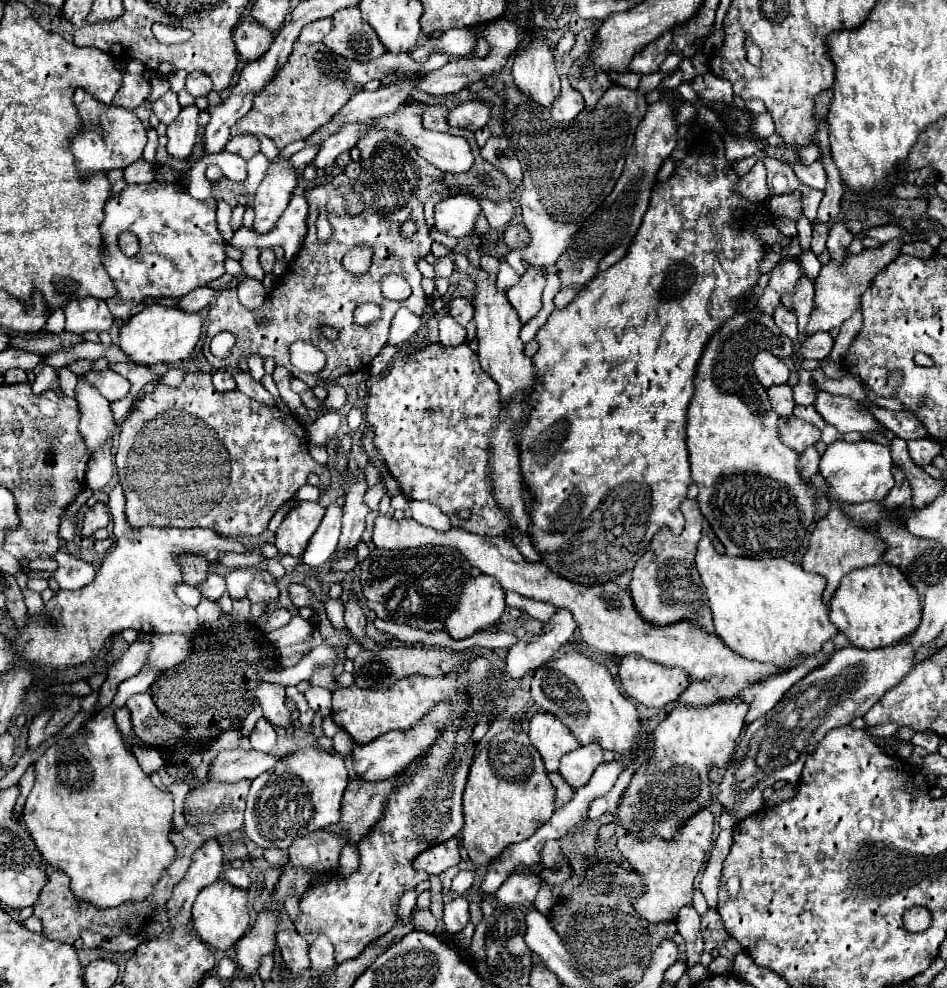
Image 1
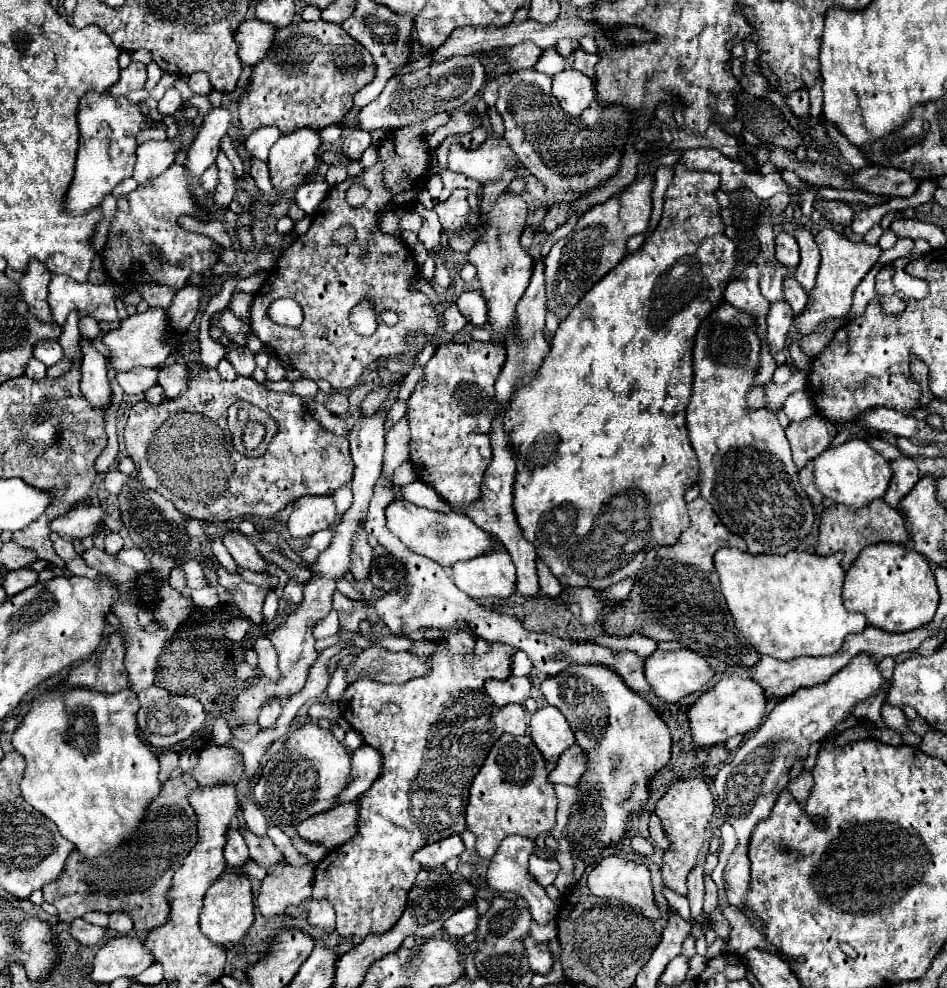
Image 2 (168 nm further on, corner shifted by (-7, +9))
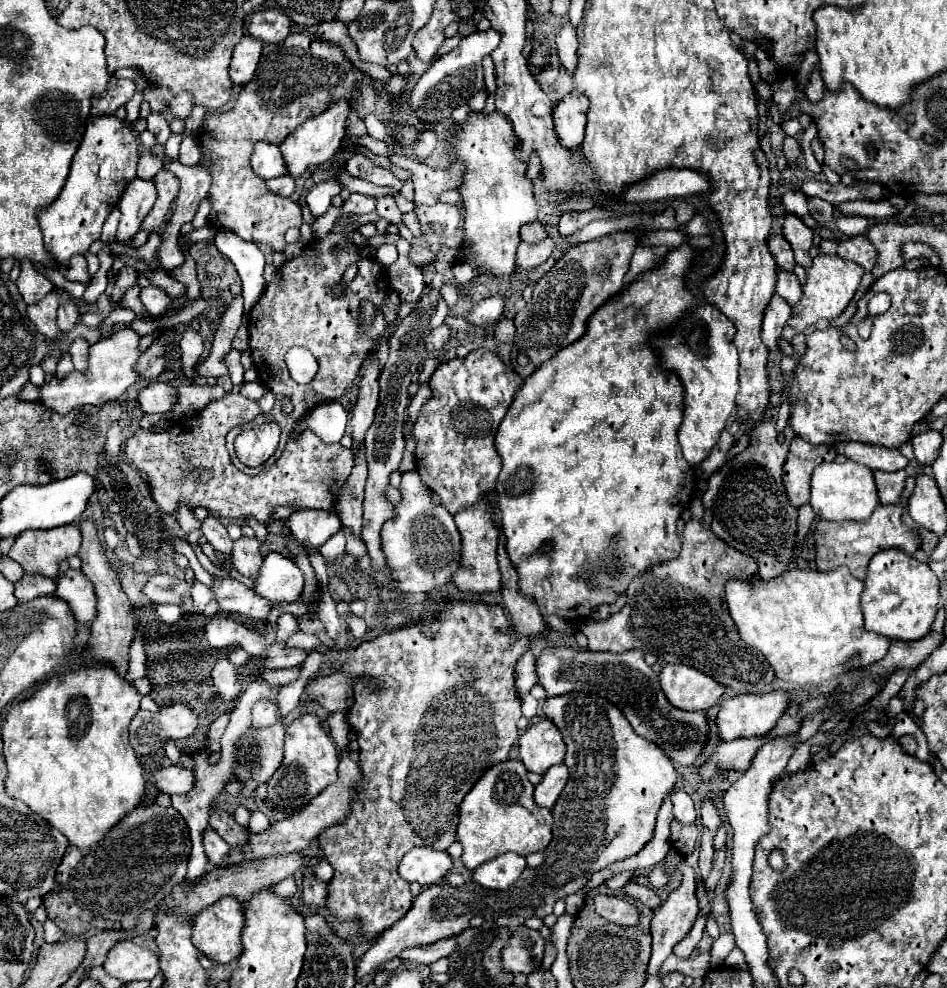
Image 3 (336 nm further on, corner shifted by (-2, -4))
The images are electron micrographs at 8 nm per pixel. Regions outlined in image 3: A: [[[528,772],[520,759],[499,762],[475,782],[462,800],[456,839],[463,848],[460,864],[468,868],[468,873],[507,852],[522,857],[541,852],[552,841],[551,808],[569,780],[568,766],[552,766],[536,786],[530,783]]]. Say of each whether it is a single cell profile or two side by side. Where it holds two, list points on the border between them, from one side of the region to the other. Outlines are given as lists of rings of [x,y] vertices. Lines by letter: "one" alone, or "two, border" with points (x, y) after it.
A: two, border (535, 786), (533, 789), (535, 803), (550, 809)

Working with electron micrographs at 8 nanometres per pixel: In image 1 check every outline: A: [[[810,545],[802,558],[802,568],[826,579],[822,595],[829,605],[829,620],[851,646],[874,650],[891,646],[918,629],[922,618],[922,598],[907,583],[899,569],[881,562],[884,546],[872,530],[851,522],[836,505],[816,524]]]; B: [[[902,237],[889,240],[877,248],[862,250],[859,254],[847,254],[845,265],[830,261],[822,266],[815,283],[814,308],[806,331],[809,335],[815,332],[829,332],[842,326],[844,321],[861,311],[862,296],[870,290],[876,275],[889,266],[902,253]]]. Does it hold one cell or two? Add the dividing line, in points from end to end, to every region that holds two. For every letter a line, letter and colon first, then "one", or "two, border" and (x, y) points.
A: two, border (880, 561), (846, 573), (840, 579), (831, 596), (829, 605)
B: one

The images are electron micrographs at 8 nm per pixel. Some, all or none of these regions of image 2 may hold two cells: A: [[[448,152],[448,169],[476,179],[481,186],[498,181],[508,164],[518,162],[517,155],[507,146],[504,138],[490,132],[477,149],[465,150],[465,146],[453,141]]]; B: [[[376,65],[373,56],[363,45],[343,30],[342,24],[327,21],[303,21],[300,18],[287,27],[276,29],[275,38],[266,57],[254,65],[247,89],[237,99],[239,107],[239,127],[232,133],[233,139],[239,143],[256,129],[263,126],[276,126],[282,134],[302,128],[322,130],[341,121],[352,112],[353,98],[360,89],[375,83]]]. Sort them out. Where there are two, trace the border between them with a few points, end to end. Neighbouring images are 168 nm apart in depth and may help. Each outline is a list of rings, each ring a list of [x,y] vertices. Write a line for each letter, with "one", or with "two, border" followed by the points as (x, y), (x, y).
A: one
B: one

